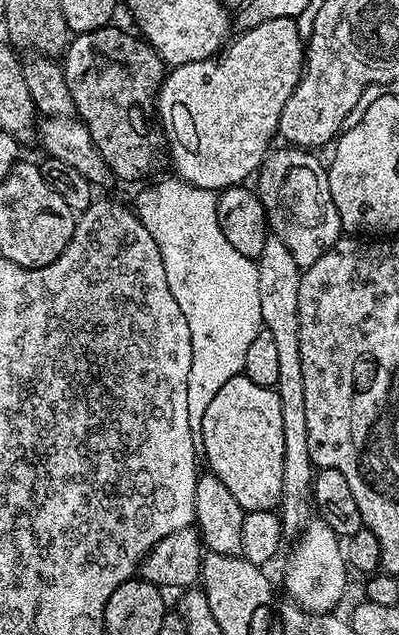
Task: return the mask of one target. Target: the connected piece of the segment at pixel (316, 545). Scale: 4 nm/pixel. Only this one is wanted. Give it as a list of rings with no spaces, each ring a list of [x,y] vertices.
[[[311,518],[293,544],[290,561],[286,564],[286,596],[305,611],[333,613],[342,600],[348,575],[343,541],[334,533],[332,526]]]

